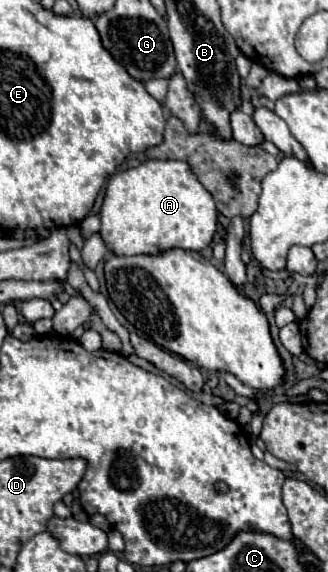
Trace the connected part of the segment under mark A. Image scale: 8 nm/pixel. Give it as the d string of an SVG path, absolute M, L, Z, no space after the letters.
M146 160L138 168L116 172L108 180L100 206L100 236L116 256L160 254L172 248L200 252L214 238L216 214L212 196L196 182L186 162Z

